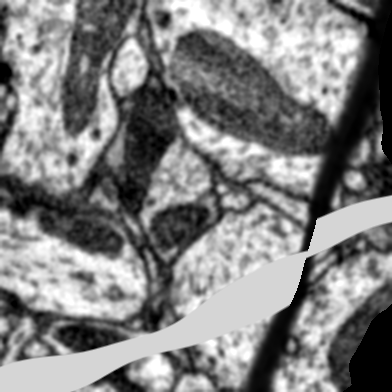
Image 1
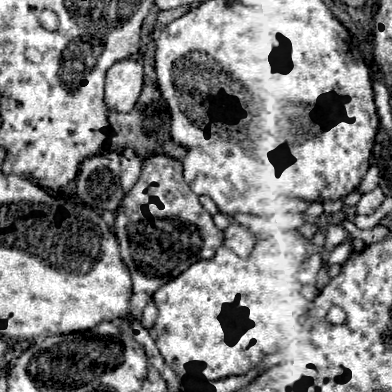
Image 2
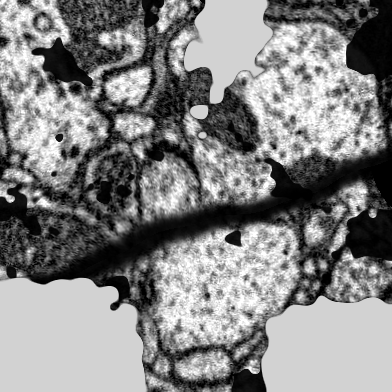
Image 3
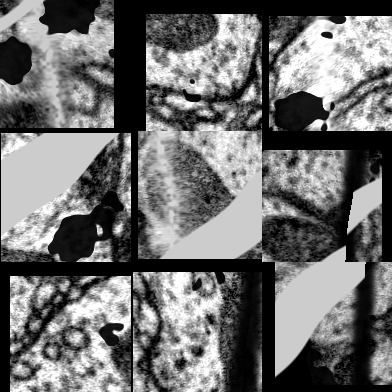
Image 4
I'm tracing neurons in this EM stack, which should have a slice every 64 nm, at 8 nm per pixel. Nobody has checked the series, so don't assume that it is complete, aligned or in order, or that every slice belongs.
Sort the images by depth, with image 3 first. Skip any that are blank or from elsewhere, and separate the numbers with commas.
3, 2, 4, 1

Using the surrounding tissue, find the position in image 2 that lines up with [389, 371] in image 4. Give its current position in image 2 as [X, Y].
[136, 378]

